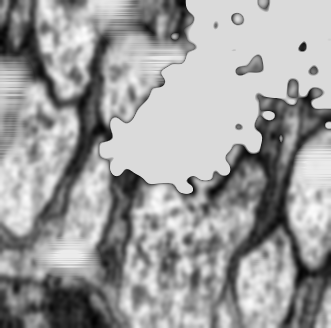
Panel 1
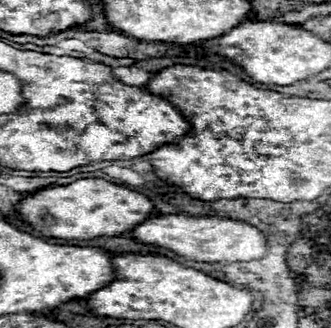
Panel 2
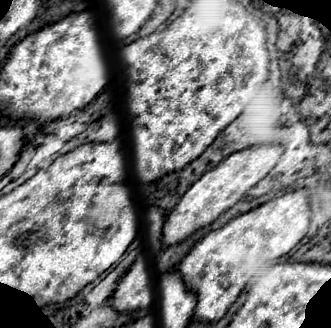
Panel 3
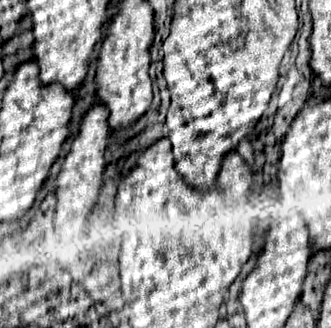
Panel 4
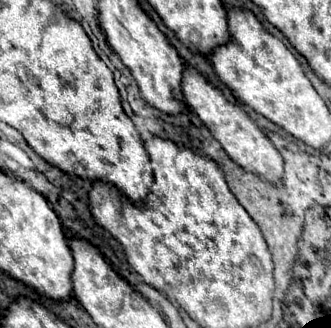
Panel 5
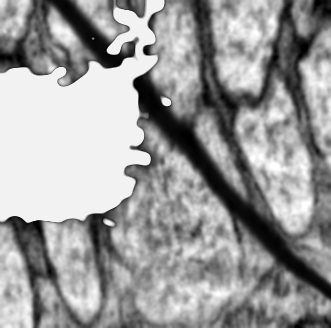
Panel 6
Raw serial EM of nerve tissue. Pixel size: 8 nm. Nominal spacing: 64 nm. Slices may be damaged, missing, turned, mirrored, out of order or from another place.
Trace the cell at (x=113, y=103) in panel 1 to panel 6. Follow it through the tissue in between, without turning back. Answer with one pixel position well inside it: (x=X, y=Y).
(x=174, y=57)

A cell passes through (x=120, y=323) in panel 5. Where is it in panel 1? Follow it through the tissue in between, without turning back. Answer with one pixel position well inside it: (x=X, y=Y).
(x=266, y=278)

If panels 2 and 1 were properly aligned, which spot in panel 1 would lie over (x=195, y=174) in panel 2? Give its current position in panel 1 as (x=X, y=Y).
(x=153, y=192)

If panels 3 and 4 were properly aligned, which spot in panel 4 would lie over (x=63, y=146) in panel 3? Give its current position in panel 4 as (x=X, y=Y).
(x=277, y=103)

